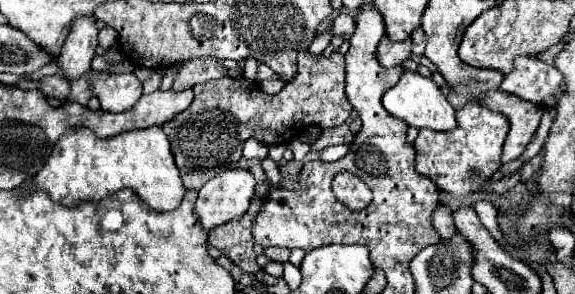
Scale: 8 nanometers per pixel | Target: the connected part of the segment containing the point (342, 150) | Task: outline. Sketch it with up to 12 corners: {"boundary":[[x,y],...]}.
{"boundary":[[350,143],[326,147],[322,161],[336,161],[348,155]]}

